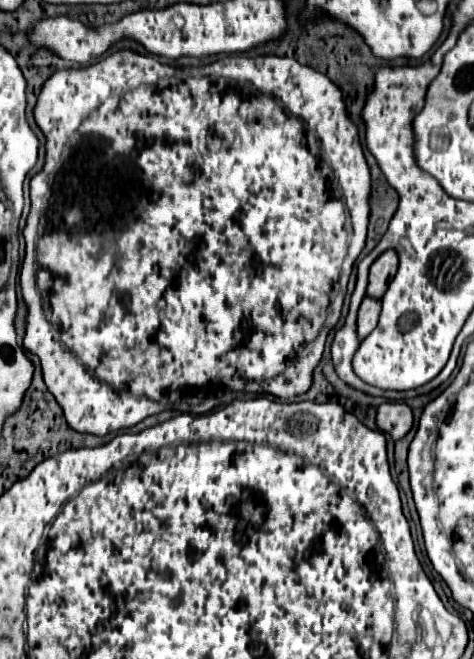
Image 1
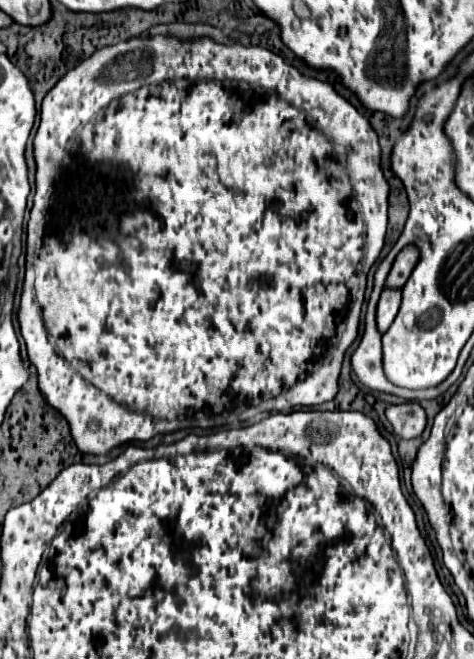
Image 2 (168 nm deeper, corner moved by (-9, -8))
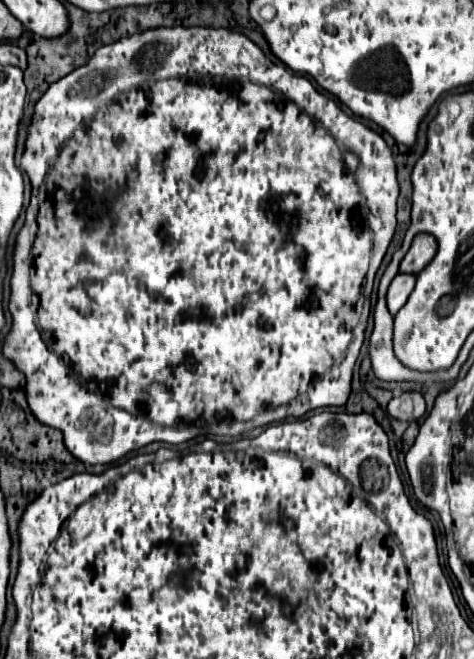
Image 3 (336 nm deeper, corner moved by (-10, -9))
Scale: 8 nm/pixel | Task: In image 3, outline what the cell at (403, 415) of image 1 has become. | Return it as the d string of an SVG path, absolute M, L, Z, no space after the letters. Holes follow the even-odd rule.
M406 391L388 403L388 413L402 421L414 421L426 411L424 397L420 391Z

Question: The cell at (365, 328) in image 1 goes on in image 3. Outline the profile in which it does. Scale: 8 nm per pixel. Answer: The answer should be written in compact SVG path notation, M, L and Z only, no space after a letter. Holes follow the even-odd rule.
M398 273L394 277L394 281L390 283L390 289L388 289L388 309L392 315L396 315L400 311L400 307L408 301L414 285L416 285L416 275Z

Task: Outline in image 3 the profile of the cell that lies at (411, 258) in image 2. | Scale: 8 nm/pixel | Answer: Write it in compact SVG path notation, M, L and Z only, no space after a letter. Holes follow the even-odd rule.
M428 233L416 235L410 251L406 253L406 257L400 263L400 273L414 273L414 275L420 273L432 261L436 251L438 251L438 243L432 235L428 235Z

